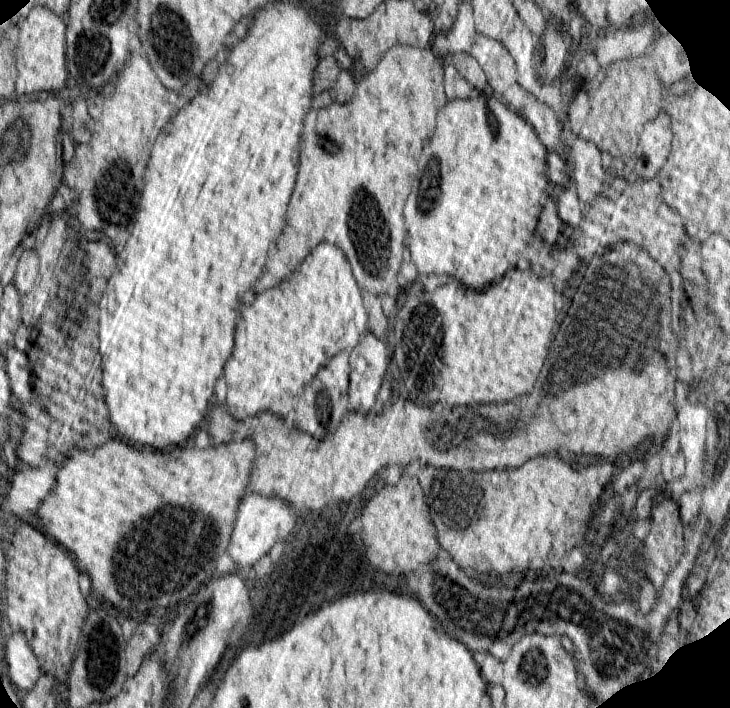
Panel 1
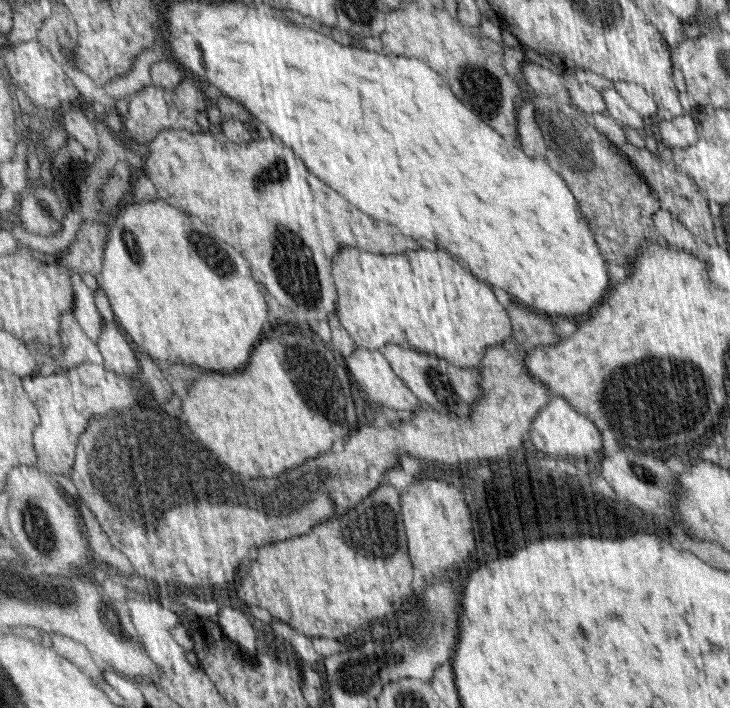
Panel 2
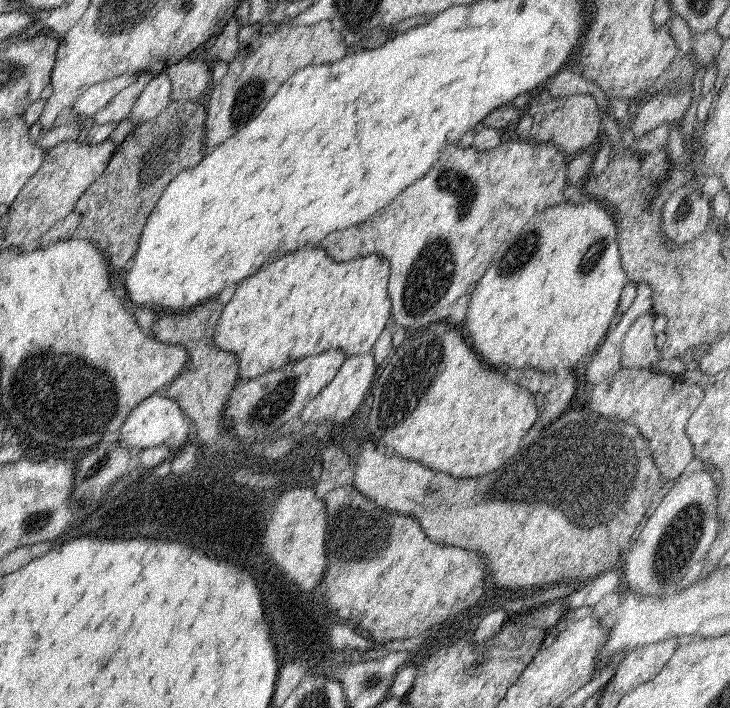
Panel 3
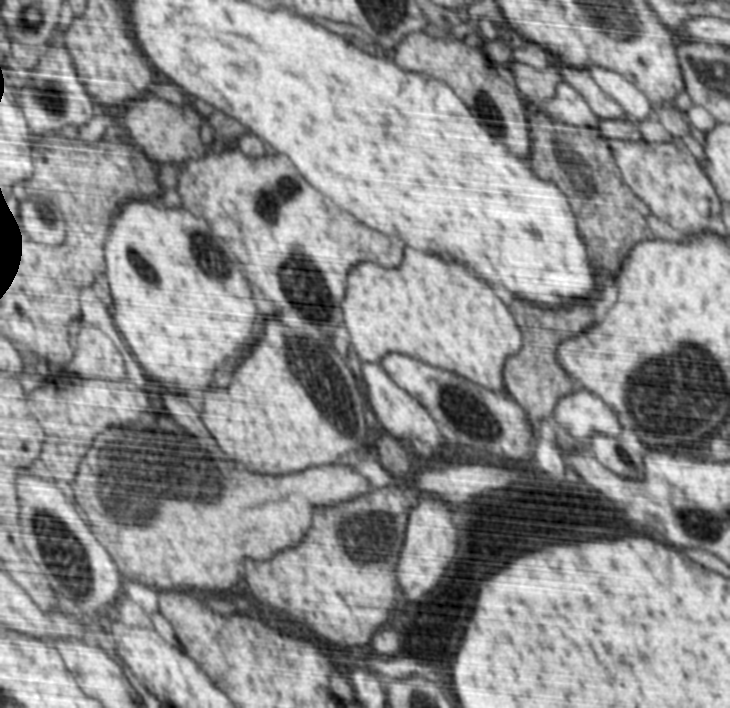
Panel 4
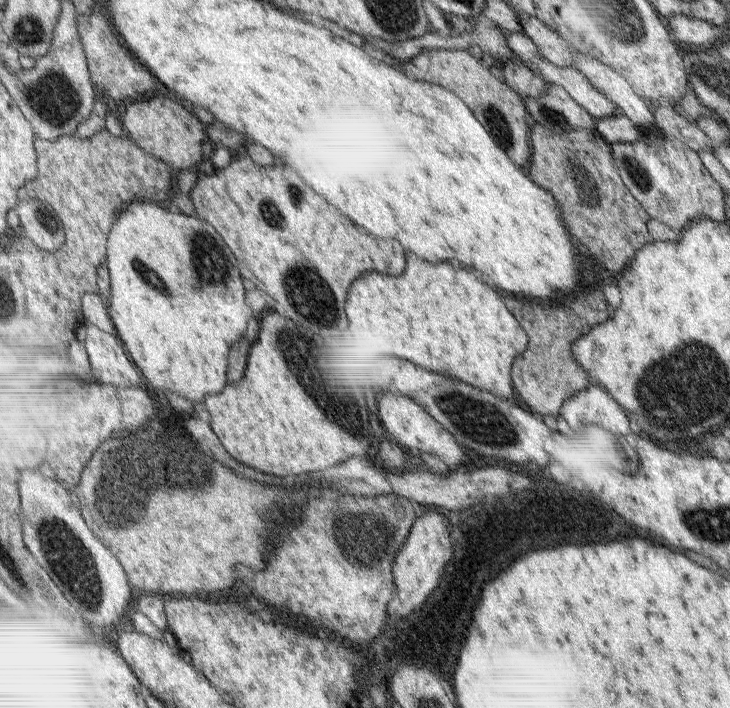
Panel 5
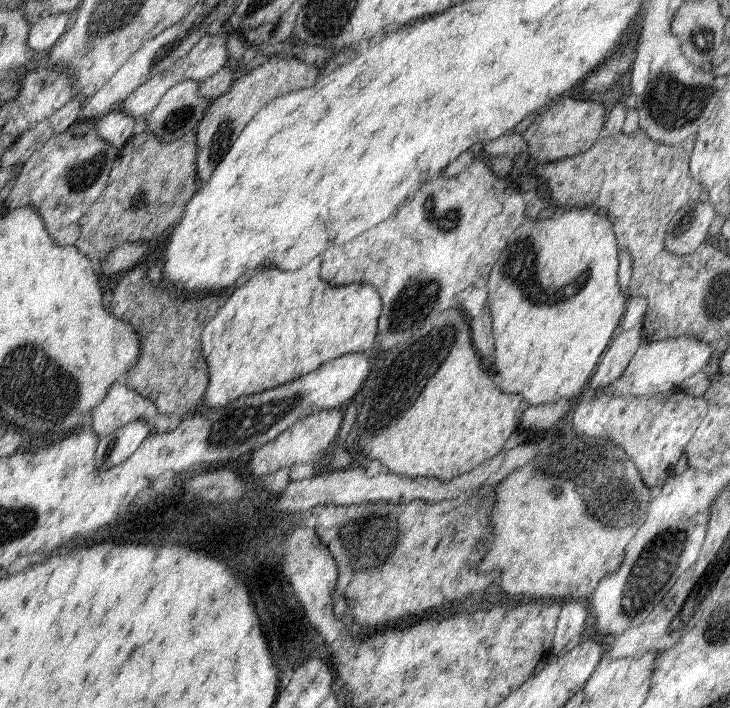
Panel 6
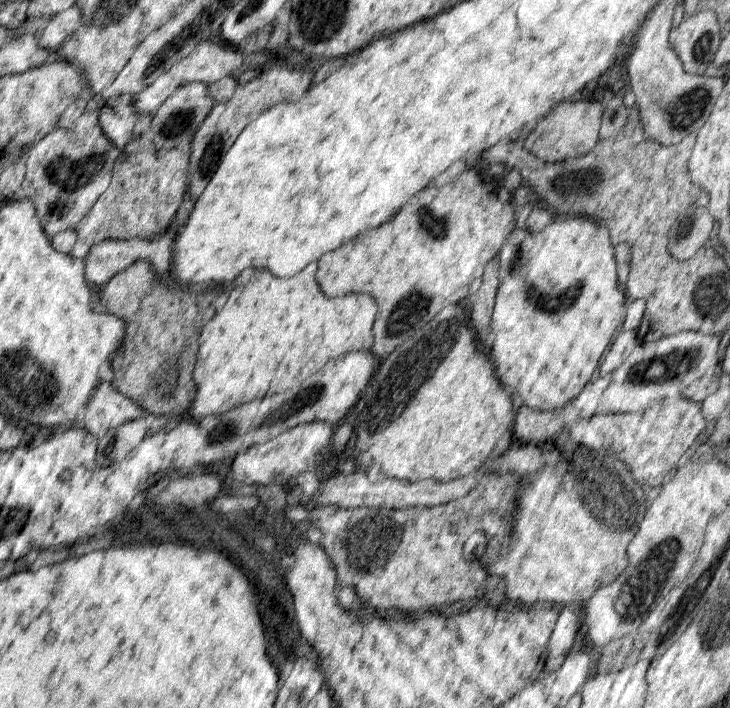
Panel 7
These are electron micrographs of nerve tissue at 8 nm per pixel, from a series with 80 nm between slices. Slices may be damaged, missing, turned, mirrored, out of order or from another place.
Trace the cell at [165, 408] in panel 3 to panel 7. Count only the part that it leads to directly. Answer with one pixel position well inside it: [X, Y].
[107, 408]

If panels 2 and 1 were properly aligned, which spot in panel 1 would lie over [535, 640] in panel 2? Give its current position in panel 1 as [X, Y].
[390, 686]

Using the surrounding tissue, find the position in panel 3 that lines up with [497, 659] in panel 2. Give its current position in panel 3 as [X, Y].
[232, 659]

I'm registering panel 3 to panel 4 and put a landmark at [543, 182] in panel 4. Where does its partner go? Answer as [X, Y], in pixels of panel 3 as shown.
[186, 182]

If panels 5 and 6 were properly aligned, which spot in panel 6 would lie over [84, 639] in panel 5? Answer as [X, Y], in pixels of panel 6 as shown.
[645, 639]

